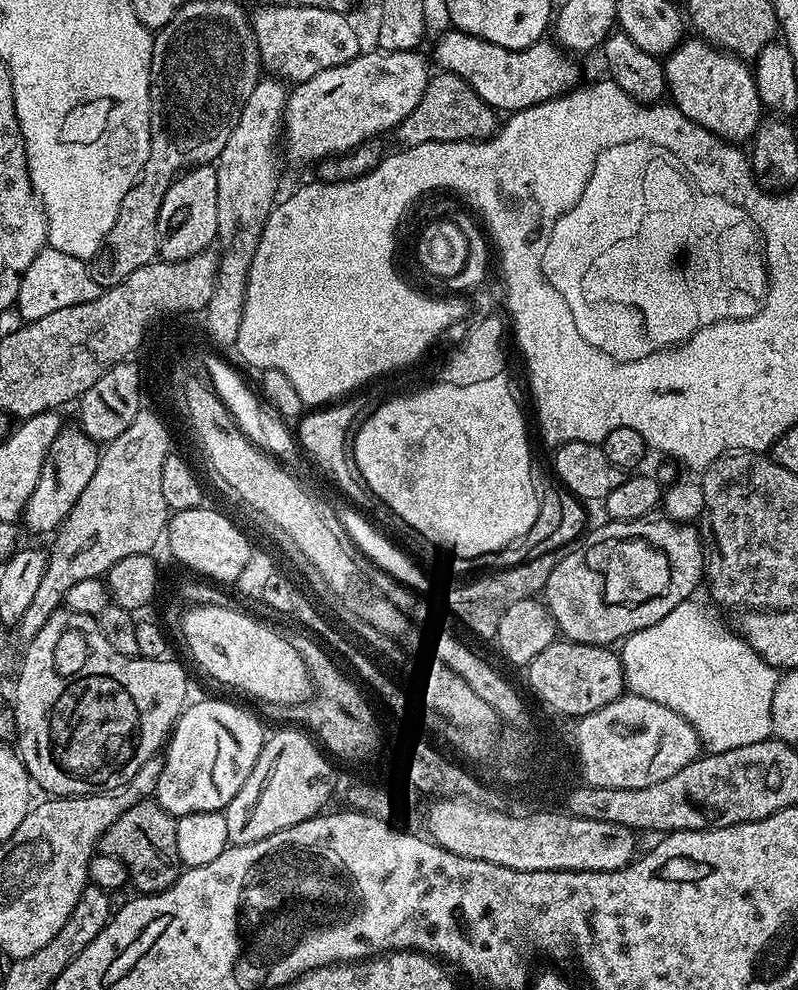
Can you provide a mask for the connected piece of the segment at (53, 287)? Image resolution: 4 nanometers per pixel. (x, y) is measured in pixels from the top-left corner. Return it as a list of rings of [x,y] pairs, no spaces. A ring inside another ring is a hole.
[[[44,247],[30,262],[19,287],[16,309],[21,314],[23,321],[44,318],[48,314],[54,314],[57,310],[80,305],[82,302],[92,301],[100,296],[102,286],[92,278],[87,268],[85,261],[74,258],[73,255]]]

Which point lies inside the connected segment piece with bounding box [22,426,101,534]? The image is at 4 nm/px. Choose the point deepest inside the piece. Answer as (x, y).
(70, 463)

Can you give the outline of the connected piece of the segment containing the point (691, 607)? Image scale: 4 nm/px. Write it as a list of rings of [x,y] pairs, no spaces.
[[[692,598],[683,600],[678,606],[674,606],[674,610],[670,610],[670,614],[666,614],[666,618],[654,622],[654,626],[646,626],[646,630],[638,630],[634,635],[623,641],[622,647],[624,649],[619,649],[618,655],[624,667],[624,683],[627,691],[634,696],[650,698],[654,702],[674,710],[682,718],[686,718],[686,722],[690,722],[690,726],[700,735],[700,743],[708,752],[725,752],[726,750],[734,750],[738,746],[746,746],[750,742],[762,742],[769,739],[773,735],[771,702],[774,699],[775,686],[780,680],[781,673],[773,668],[771,664],[767,664],[764,657],[759,656],[744,640],[743,636],[737,634],[733,629],[732,633],[722,621],[715,620],[702,605],[695,604],[694,601],[695,599]]]

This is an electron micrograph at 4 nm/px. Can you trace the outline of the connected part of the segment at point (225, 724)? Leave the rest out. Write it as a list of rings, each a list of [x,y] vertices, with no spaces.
[[[228,700],[189,703],[176,720],[163,753],[164,769],[162,778],[158,778],[156,803],[177,818],[221,811],[242,790],[242,782],[250,778],[250,770],[258,762],[265,739],[266,731],[259,718]]]

